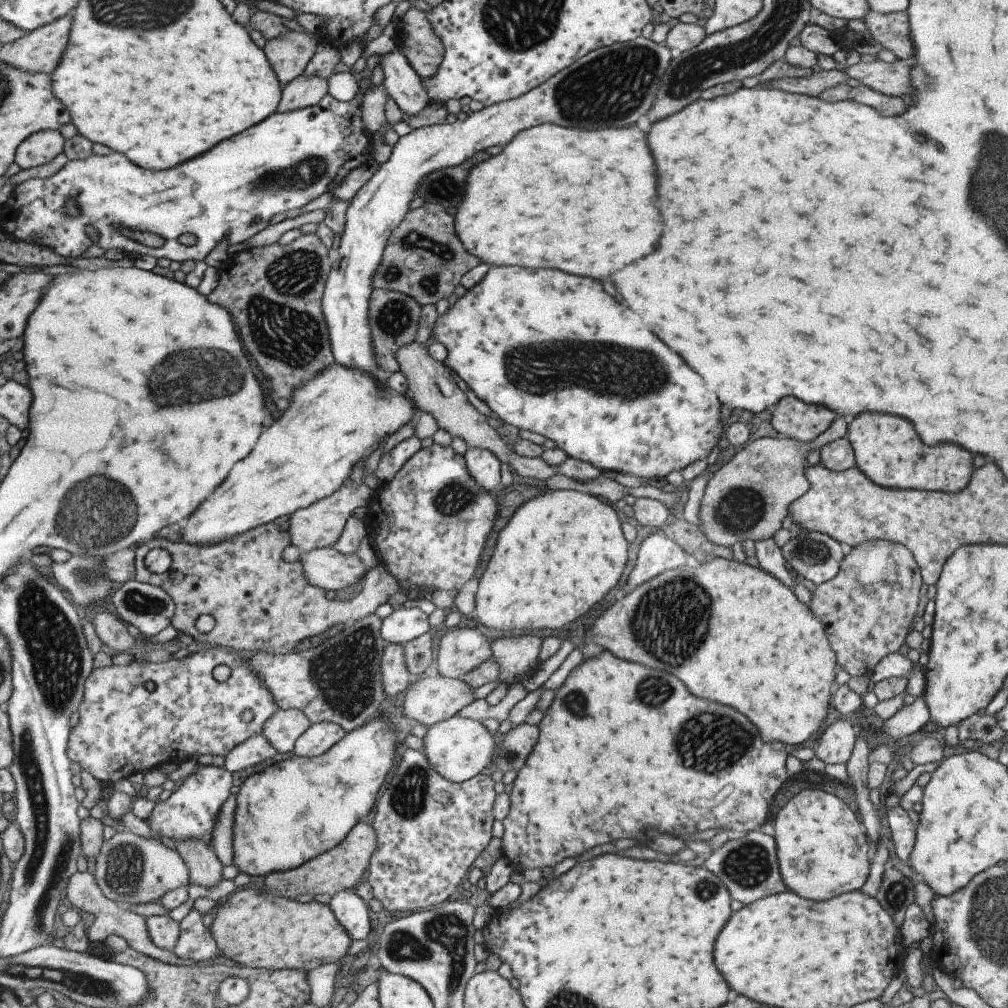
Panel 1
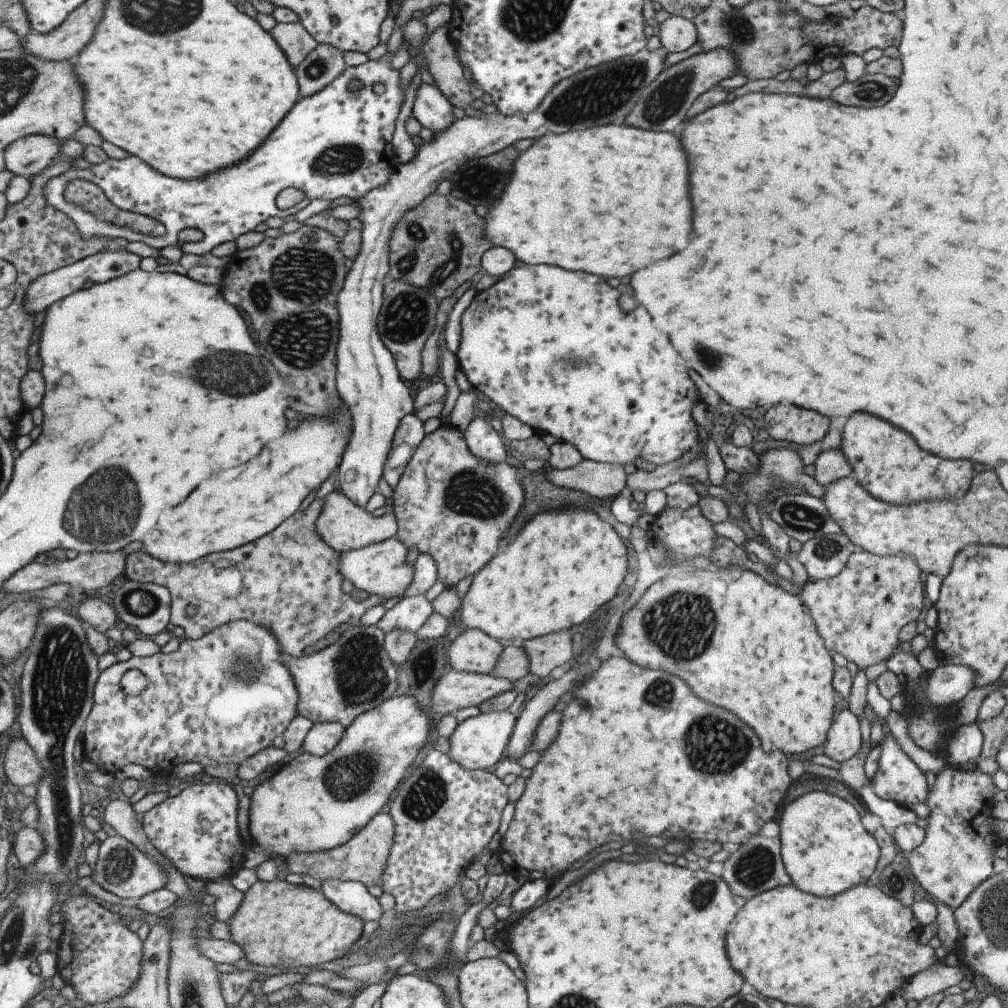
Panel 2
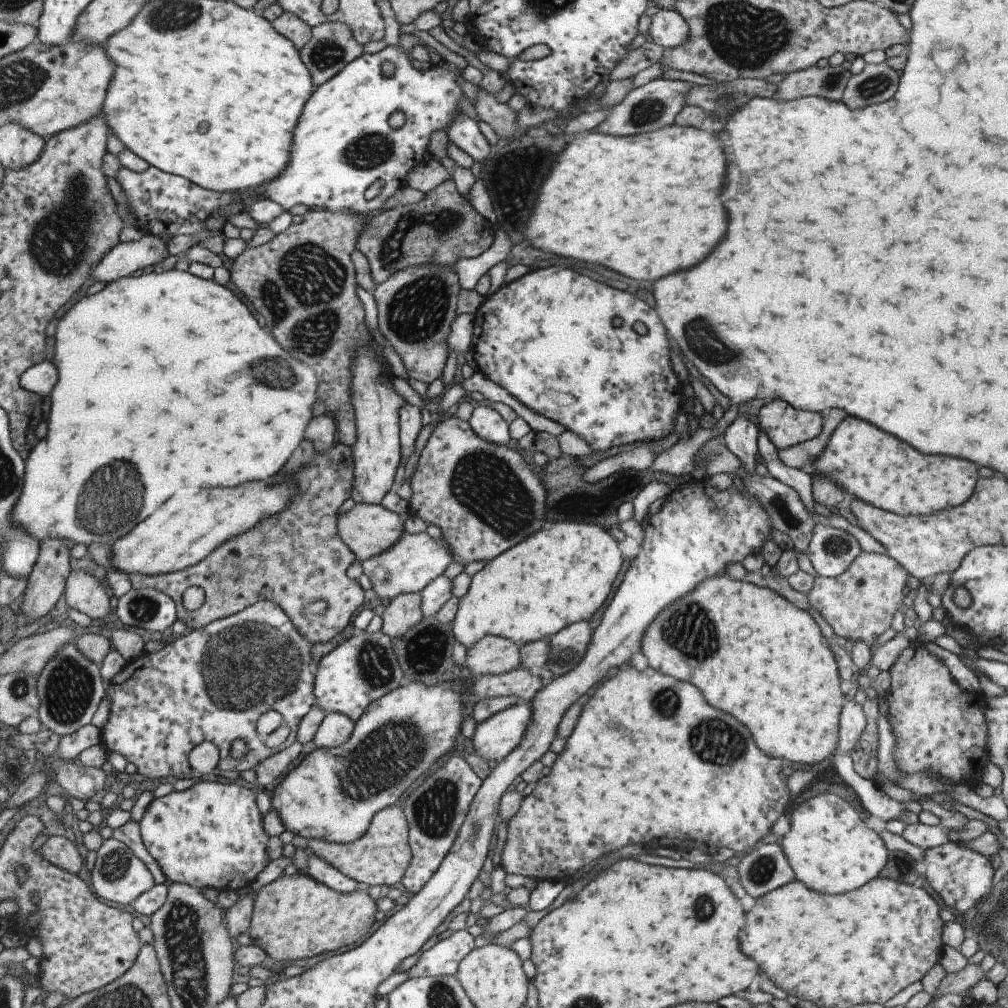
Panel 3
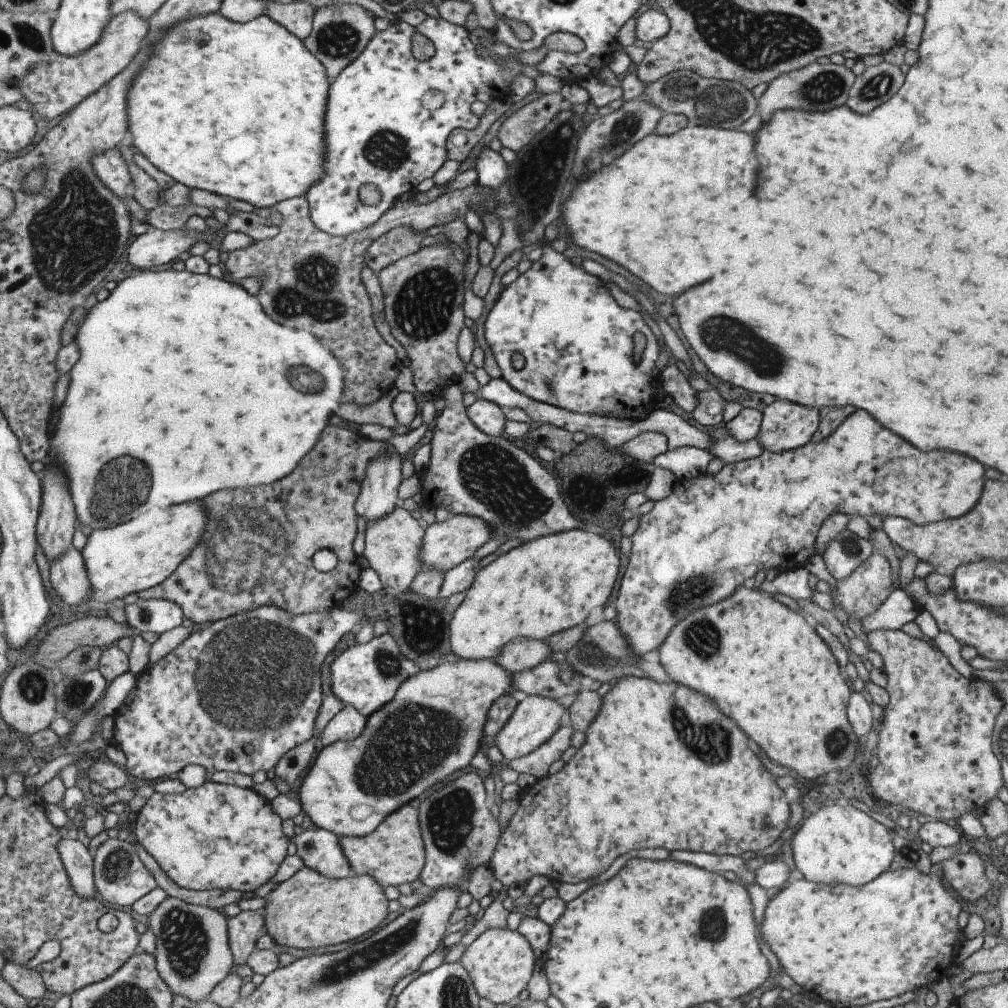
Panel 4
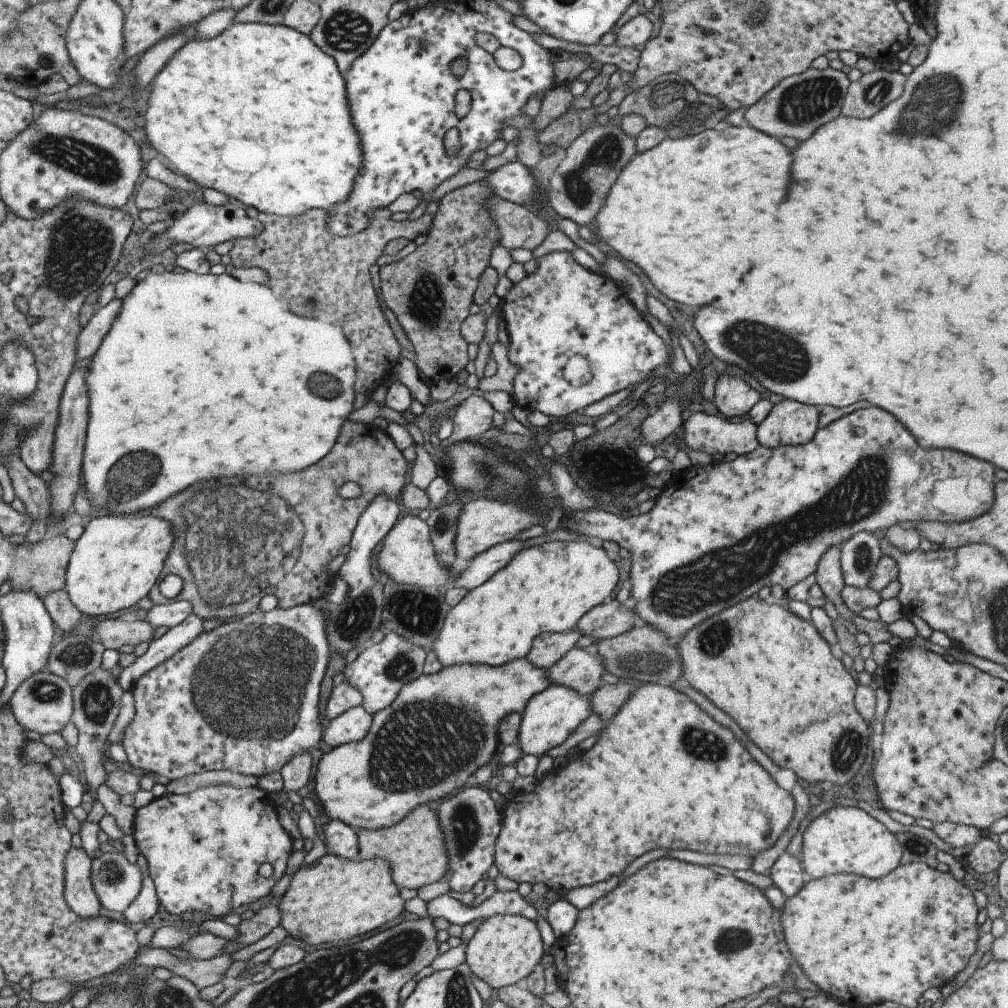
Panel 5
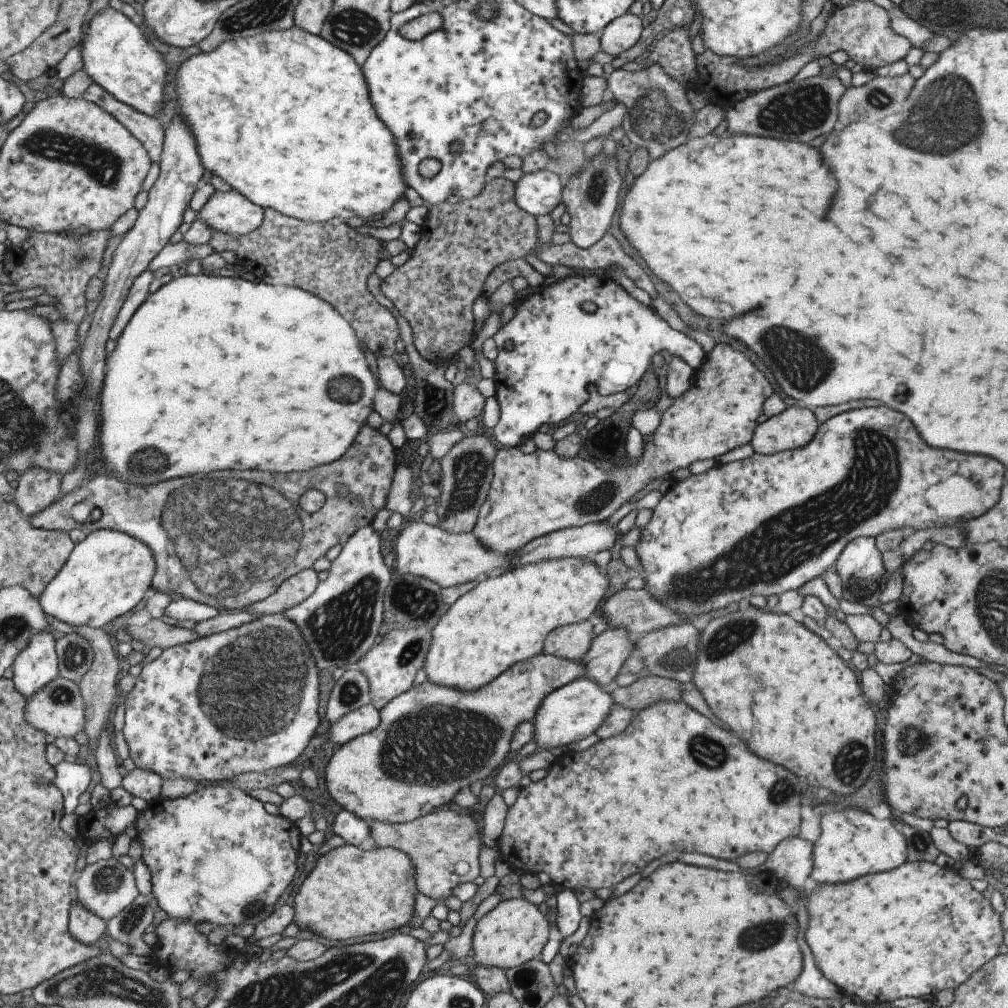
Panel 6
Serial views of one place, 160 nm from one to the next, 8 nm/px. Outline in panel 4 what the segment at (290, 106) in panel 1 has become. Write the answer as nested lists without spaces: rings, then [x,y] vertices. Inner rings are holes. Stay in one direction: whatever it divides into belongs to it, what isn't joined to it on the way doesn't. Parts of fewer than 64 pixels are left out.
[[[335,3],[319,8],[313,13],[311,32],[302,40],[302,43],[321,63],[325,76],[330,81],[363,52],[366,44],[376,33],[374,18],[374,15],[365,11],[361,6],[349,3]]]

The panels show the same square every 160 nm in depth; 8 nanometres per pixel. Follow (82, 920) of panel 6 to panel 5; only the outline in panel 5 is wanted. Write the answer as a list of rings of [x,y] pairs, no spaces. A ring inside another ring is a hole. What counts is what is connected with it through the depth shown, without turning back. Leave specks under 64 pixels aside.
[[[69,847],[64,856],[63,896],[81,918],[96,917],[99,901],[92,887],[91,858],[81,847]]]

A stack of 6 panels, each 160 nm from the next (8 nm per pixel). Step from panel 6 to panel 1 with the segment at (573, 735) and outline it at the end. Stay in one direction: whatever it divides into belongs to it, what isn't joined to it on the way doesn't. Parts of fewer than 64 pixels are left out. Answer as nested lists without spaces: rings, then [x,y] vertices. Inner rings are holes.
[[[454,714],[426,728],[421,739],[421,752],[441,778],[459,784],[479,774],[487,766],[494,750],[493,735],[489,734],[480,723]]]

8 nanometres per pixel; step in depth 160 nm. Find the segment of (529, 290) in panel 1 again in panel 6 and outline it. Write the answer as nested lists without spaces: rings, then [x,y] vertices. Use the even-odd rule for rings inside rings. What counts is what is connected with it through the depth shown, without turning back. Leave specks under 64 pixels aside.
[[[593,274],[568,275],[545,287],[535,287],[518,301],[514,298],[511,305],[515,309],[513,316],[492,336],[497,358],[491,379],[500,412],[498,423],[493,427],[493,438],[503,447],[518,447],[540,424],[556,426],[572,419],[591,392],[609,396],[627,391],[643,376],[655,353],[666,350],[672,357],[679,357],[691,365],[700,365],[705,357],[700,344],[671,329],[654,310],[633,299],[609,275],[602,280]],[[585,302],[594,304],[595,310],[583,310],[581,304]]]

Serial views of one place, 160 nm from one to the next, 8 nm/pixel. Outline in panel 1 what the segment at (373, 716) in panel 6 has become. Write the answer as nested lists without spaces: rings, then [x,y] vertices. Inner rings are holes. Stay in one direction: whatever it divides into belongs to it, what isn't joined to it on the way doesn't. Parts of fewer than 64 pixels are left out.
[[[335,723],[310,724],[296,739],[292,752],[296,757],[316,757],[329,750],[346,732]]]

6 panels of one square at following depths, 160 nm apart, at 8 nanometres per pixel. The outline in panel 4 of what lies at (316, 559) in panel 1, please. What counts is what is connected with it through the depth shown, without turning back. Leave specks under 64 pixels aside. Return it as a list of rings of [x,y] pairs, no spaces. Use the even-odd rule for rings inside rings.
[[[453,515],[449,520],[441,523],[429,523],[424,526],[424,532],[420,542],[420,567],[419,572],[434,570],[445,573],[446,570],[457,566],[465,559],[469,559],[489,538],[493,538],[492,529],[487,523],[477,517],[467,515]]]

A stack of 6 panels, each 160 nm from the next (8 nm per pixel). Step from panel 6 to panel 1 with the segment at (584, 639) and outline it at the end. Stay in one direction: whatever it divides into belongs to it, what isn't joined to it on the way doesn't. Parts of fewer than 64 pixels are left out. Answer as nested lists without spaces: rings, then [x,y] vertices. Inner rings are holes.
[[[455,628],[447,631],[437,642],[437,656],[434,667],[439,675],[460,679],[467,671],[479,666],[490,658],[490,642],[475,628]]]

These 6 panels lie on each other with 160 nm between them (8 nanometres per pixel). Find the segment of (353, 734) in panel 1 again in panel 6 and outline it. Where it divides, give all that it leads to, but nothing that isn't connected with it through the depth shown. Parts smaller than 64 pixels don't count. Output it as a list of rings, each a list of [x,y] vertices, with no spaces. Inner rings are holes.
[[[539,654],[535,658],[512,664],[474,691],[456,691],[429,681],[389,700],[378,710],[379,722],[367,734],[342,744],[324,768],[325,788],[333,802],[365,822],[404,823],[447,804],[463,786],[483,780],[491,770],[503,764],[509,750],[513,729],[519,723],[531,721],[541,699],[556,688],[584,676],[580,660],[570,661],[551,655]]]

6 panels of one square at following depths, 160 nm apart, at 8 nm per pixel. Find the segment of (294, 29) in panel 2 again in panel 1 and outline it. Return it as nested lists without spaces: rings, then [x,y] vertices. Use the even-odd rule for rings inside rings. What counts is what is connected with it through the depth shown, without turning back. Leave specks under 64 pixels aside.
[[[290,30],[281,37],[269,39],[265,43],[262,51],[281,87],[297,75],[301,75],[313,56],[316,45],[312,34]]]

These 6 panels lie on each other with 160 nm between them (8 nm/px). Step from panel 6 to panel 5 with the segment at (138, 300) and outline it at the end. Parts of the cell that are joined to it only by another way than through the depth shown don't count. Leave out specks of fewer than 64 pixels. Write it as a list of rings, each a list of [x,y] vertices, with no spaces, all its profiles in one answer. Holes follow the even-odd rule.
[[[111,299],[106,305],[94,310],[92,317],[77,335],[75,352],[77,360],[89,360],[99,346],[104,334],[108,332],[111,321],[117,316],[121,306],[119,299]]]

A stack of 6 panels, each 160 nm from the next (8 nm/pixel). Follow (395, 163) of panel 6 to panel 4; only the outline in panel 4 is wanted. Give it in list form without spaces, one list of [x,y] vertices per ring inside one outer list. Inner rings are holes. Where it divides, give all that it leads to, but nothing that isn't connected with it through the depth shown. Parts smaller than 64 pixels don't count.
[[[211,13],[206,15],[197,15],[196,17],[189,17],[186,21],[181,21],[176,25],[173,25],[168,31],[164,32],[164,35],[160,36],[160,39],[156,42],[156,45],[152,46],[152,53],[146,58],[144,65],[140,68],[140,72],[137,71],[136,75],[131,79],[128,86],[128,94],[126,96],[126,127],[131,134],[131,144],[139,151],[157,170],[163,172],[172,178],[174,182],[180,182],[187,186],[188,189],[201,189],[216,195],[227,197],[233,200],[244,200],[249,202],[257,208],[275,208],[277,203],[282,200],[287,200],[291,197],[303,197],[305,191],[308,191],[309,187],[312,187],[313,183],[320,181],[320,178],[324,175],[324,110],[326,98],[328,95],[328,86],[330,80],[325,76],[324,68],[321,63],[311,54],[307,48],[304,47],[302,40],[299,40],[296,36],[293,36],[288,30],[285,30],[280,24],[273,22],[267,15],[261,13],[254,16],[251,20],[244,23],[233,22],[227,20],[222,14]]]

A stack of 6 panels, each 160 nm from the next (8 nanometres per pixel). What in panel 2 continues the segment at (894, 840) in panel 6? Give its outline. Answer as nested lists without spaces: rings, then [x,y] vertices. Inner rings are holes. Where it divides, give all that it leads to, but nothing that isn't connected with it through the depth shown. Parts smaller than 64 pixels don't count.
[[[826,791],[808,792],[792,802],[789,802],[779,816],[778,839],[780,842],[780,857],[787,873],[791,878],[790,884],[801,892],[813,896],[835,896],[843,890],[849,890],[855,884],[867,884],[874,873],[879,849],[873,837],[862,827],[859,814],[845,800]]]

